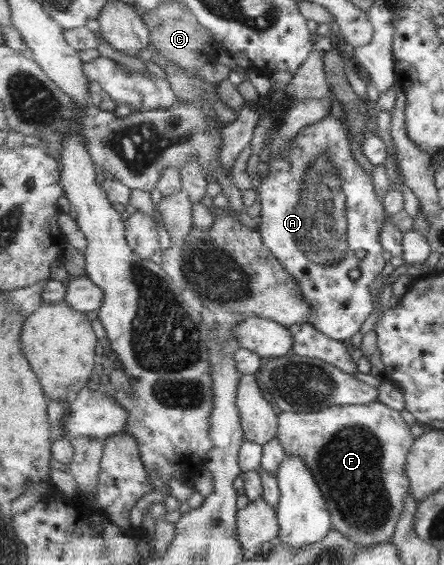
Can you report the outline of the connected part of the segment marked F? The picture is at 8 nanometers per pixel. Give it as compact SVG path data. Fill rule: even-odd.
M379 401L330 405L318 412L280 411L276 415L276 424L274 437L278 439L284 454L297 454L310 469L314 484L326 503L331 528L362 548L389 541L409 490L405 458L414 439L399 412Z

